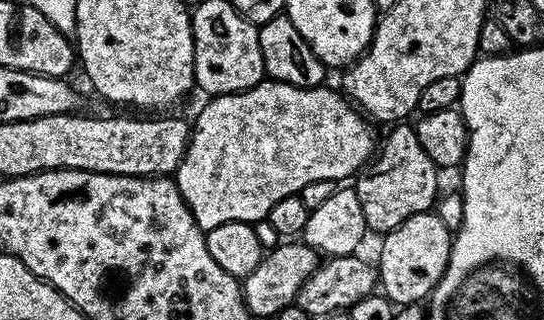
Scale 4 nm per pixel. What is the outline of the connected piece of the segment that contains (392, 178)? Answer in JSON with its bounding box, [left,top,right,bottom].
[353,124,441,236]

